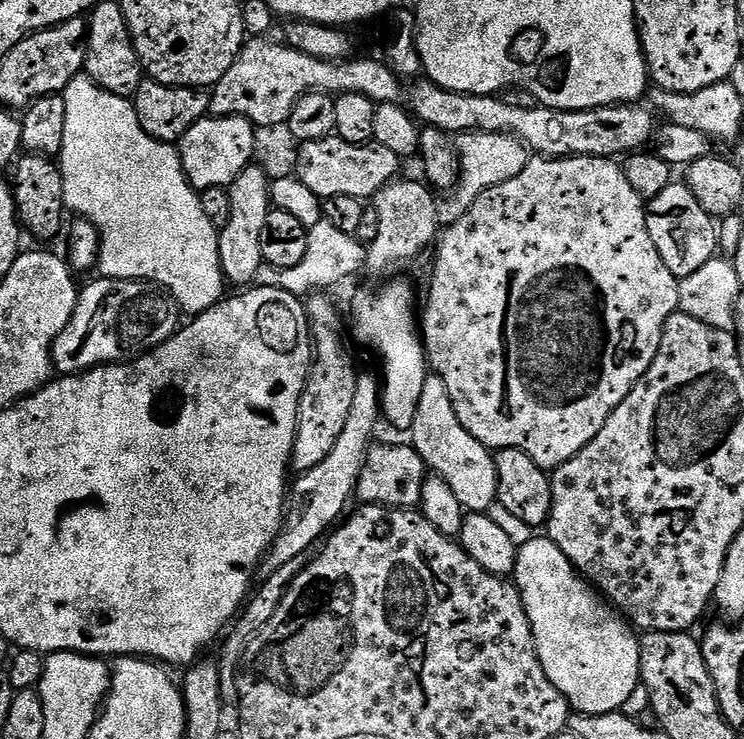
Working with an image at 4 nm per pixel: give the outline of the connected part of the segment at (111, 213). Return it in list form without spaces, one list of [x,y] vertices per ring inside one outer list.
[[[81,74],[73,78],[70,86],[66,86],[62,93],[66,102],[66,134],[62,138],[62,150],[58,157],[60,173],[62,174],[62,190],[64,202],[69,213],[88,220],[94,225],[100,234],[100,255],[98,268],[109,280],[142,280],[150,284],[159,284],[165,292],[176,299],[185,313],[199,314],[210,310],[215,304],[225,299],[226,281],[224,271],[220,265],[220,234],[218,229],[206,218],[206,214],[200,209],[200,197],[197,189],[188,183],[184,177],[184,171],[180,165],[180,153],[173,145],[163,144],[160,140],[150,138],[146,130],[138,122],[136,105],[131,99],[110,94],[104,88],[99,88],[87,75]]]

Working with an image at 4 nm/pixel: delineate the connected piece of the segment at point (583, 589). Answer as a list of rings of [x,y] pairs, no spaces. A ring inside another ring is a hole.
[[[536,534],[533,540],[528,540],[519,545],[516,554],[516,571],[514,573],[514,583],[516,589],[520,591],[520,597],[524,603],[524,609],[528,615],[528,621],[532,627],[532,637],[536,643],[536,653],[542,662],[542,670],[546,670],[546,678],[550,678],[550,682],[554,685],[563,696],[568,699],[569,709],[576,714],[606,714],[607,712],[619,712],[625,706],[624,703],[635,694],[636,688],[641,687],[640,683],[640,642],[637,633],[634,631],[633,625],[629,624],[627,619],[593,585],[589,584],[583,576],[577,572],[575,566],[570,562],[570,558],[566,558],[566,554],[562,554],[562,550],[558,550],[558,546],[554,541],[549,540],[547,535]]]

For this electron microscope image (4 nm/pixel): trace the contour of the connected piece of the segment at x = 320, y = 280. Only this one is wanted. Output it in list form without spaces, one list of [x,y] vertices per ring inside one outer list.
[[[324,219],[318,222],[318,226],[308,230],[308,249],[306,258],[298,262],[298,266],[289,268],[261,268],[259,279],[267,282],[273,288],[281,288],[290,294],[307,298],[313,294],[314,290],[331,290],[335,284],[340,284],[343,280],[348,280],[351,276],[356,276],[360,271],[365,271],[368,263],[368,248],[365,241],[357,240],[350,234],[342,234],[342,230],[337,230],[335,226],[330,226],[330,222]]]

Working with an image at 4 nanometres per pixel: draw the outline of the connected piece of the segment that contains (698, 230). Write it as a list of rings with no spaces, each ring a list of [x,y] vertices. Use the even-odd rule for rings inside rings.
[[[686,186],[662,190],[658,198],[647,201],[646,211],[650,239],[654,241],[662,262],[666,262],[668,269],[678,278],[694,274],[694,270],[702,270],[702,266],[706,266],[706,262],[717,255],[717,225],[713,217],[702,210],[702,202],[698,202],[698,198],[694,198],[694,194]]]

